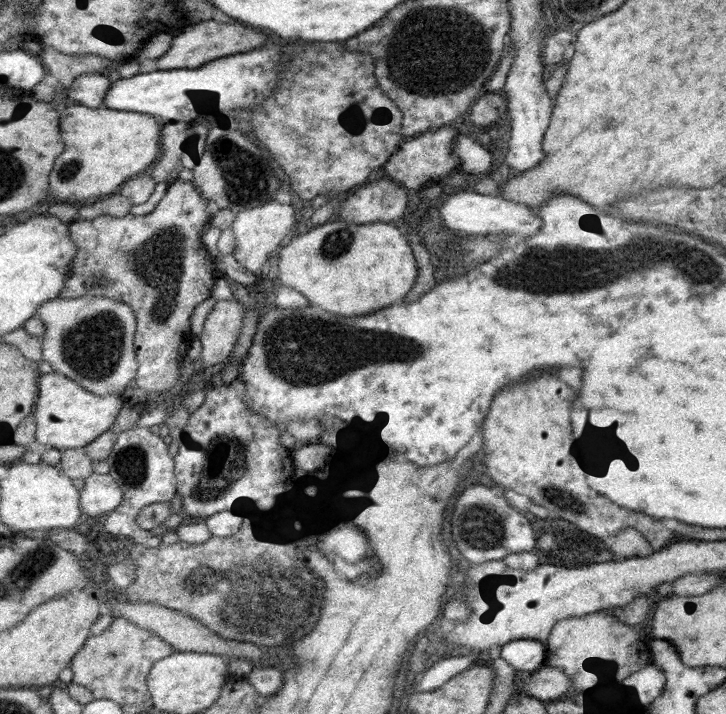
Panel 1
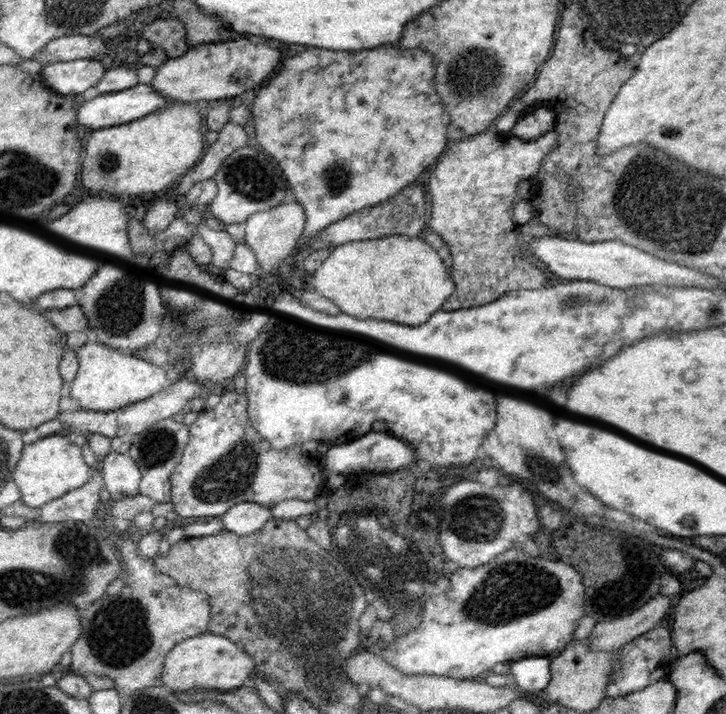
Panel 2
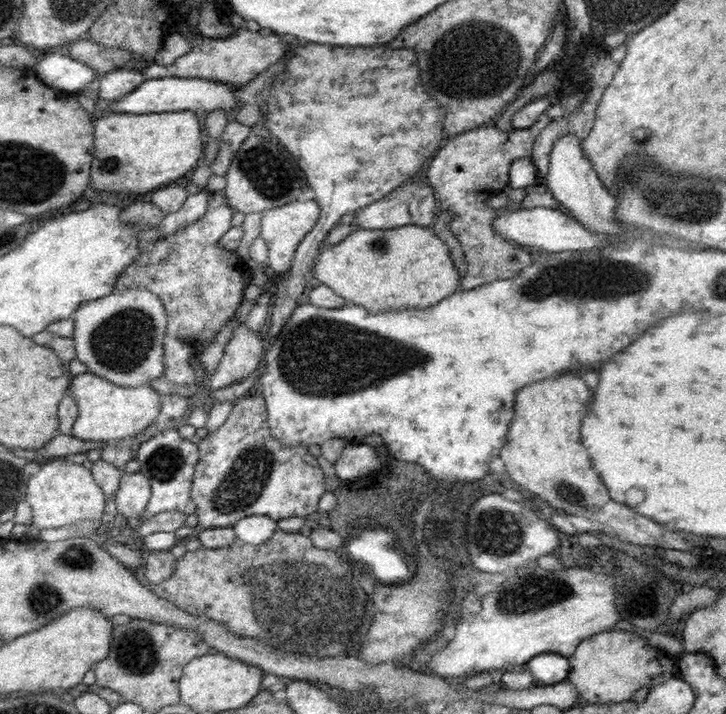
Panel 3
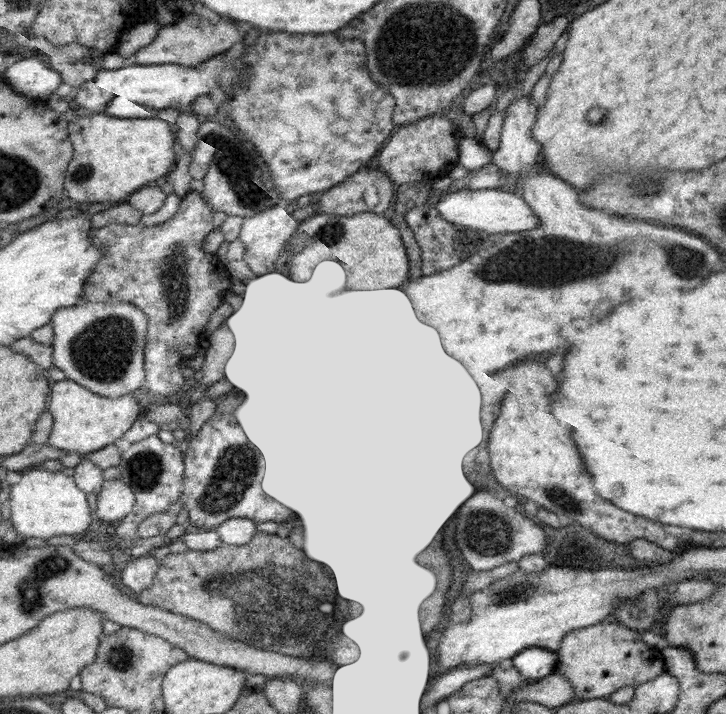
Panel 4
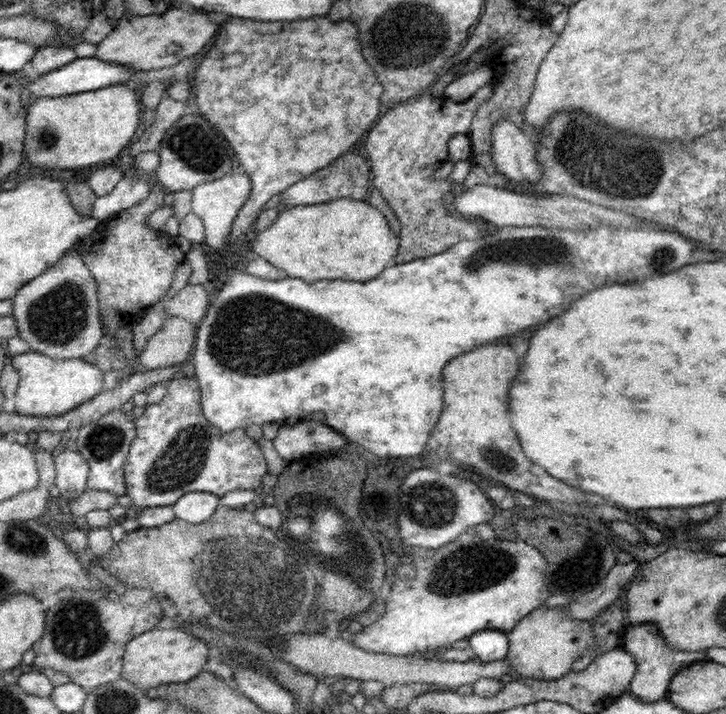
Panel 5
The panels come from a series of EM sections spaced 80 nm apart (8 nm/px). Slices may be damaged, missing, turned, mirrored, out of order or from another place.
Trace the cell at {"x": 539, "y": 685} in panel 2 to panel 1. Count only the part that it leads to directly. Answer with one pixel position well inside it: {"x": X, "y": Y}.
{"x": 521, "y": 655}

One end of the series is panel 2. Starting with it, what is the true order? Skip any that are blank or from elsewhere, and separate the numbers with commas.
2, 5, 3, 4, 1

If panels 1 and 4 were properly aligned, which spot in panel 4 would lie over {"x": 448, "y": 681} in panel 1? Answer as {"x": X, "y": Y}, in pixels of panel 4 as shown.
{"x": 459, "y": 688}

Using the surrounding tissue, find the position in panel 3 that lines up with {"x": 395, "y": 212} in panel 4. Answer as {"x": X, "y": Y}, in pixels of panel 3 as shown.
{"x": 440, "y": 227}

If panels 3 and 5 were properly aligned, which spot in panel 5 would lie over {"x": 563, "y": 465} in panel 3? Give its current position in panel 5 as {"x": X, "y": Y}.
{"x": 501, "y": 438}

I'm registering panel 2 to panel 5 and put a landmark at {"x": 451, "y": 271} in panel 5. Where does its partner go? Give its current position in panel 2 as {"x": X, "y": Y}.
{"x": 500, "y": 320}

